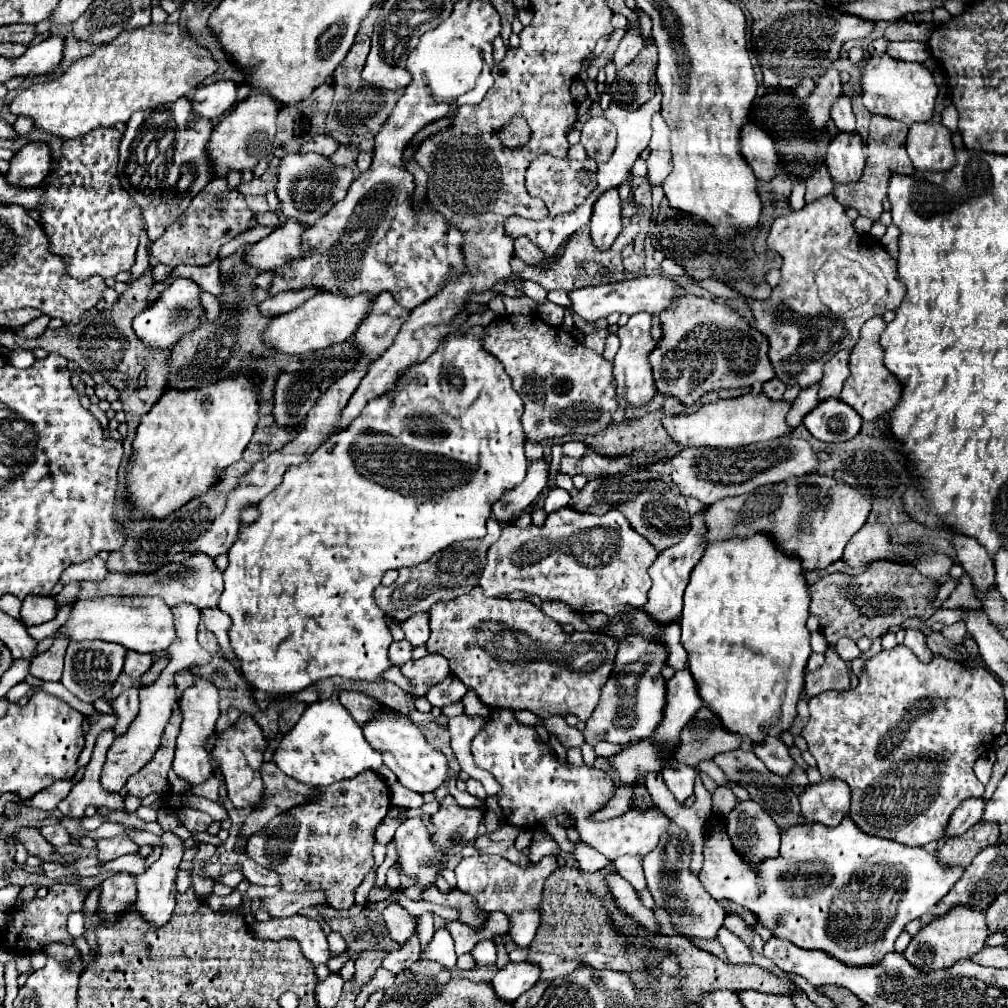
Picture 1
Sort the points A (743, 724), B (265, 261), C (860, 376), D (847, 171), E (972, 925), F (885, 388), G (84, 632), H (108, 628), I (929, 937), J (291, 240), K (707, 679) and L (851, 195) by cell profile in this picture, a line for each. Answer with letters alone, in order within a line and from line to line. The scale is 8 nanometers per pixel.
A K
B J
C F
D
E I
G H
L

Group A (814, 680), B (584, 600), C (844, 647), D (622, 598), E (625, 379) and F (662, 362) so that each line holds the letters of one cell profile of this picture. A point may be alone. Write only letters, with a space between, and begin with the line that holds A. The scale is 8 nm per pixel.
A
B D
C
E
F

